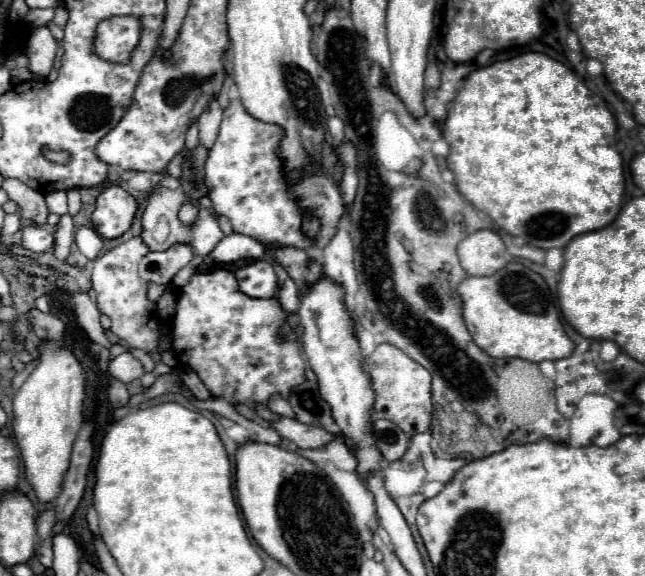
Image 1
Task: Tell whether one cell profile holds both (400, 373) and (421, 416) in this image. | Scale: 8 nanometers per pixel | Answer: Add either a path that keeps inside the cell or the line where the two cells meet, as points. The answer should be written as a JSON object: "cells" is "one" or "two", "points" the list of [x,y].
{"cells":"one","points":[[399,414],[412,410]]}

